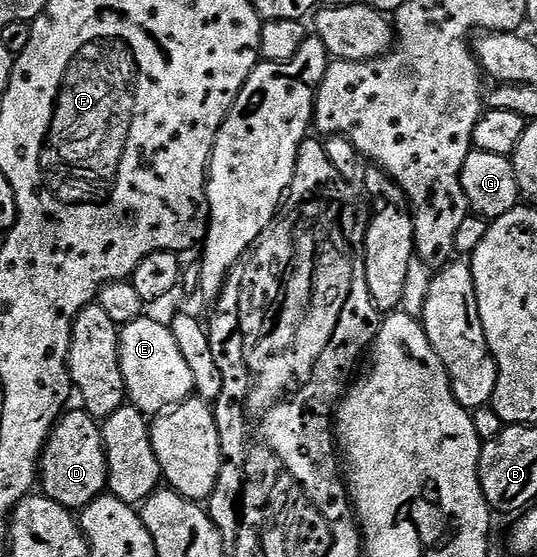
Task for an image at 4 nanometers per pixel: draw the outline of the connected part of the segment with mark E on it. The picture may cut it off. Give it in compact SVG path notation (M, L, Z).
M140 317L131 323L122 324L119 332L119 360L130 406L148 417L154 417L192 398L195 386L193 373L181 349L177 349L177 341L170 326L166 322L158 323L155 319L147 318Z

